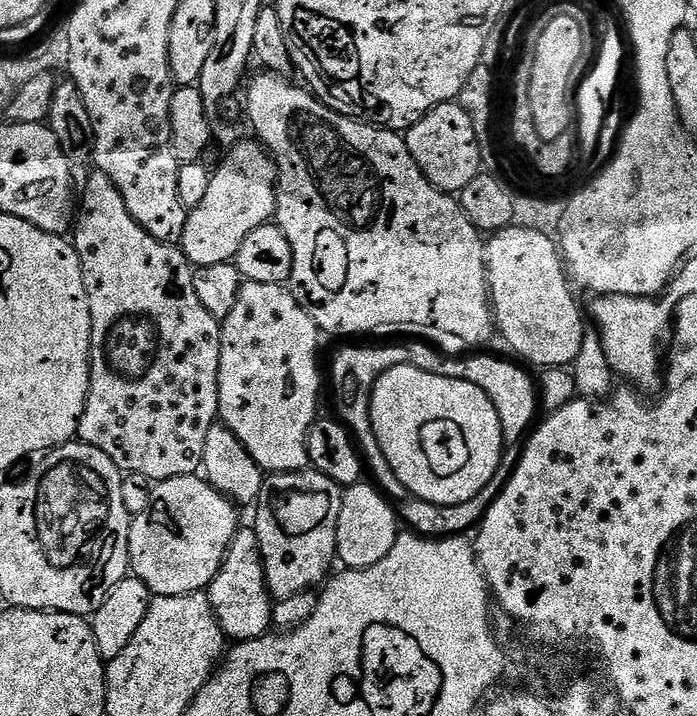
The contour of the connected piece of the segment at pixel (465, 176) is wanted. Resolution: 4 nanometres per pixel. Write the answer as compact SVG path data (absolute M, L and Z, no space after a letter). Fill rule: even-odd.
M459 102L443 104L430 110L430 114L408 129L404 141L422 174L439 192L458 194L470 186L476 176L481 175L482 153L474 134L474 122L470 122L470 114L462 110Z

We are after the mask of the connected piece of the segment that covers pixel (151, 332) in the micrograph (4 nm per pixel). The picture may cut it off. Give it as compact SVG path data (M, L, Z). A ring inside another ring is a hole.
M92 170L78 208L84 213L75 217L74 243L92 319L92 373L79 439L102 450L124 474L142 474L153 482L197 475L204 463L206 434L210 434L210 426L217 423L220 414L221 321L213 318L198 299L192 277L194 268L183 250L158 242L158 238L142 230L106 173Z

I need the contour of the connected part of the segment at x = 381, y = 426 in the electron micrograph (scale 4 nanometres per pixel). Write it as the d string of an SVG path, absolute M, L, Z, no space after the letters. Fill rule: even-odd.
M396 362L390 370L381 374L378 382L372 388L369 418L374 434L378 438L378 446L386 458L386 462L390 462L390 470L394 470L398 482L402 482L405 493L411 494L417 500L425 500L431 504L441 504L441 506L465 504L479 494L495 478L496 473L501 470L506 445L502 422L498 418L498 410L494 410L494 402L490 402L490 398L486 398L486 394L482 390L478 390L478 386L472 385L470 381L459 380L458 378L442 378L438 374L426 374L426 370L418 370L418 366L407 362Z

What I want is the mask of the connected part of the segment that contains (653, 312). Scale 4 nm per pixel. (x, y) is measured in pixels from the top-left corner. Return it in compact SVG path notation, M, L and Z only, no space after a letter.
M600 294L595 297L596 300L592 304L592 320L596 323L595 331L598 333L602 342L602 350L606 350L606 358L610 362L613 373L617 377L625 376L628 380L636 380L636 384L640 388L652 388L659 380L662 380L662 372L660 376L660 339L664 336L664 331L669 331L670 325L673 323L674 316L661 301L656 298L647 296L609 296Z

